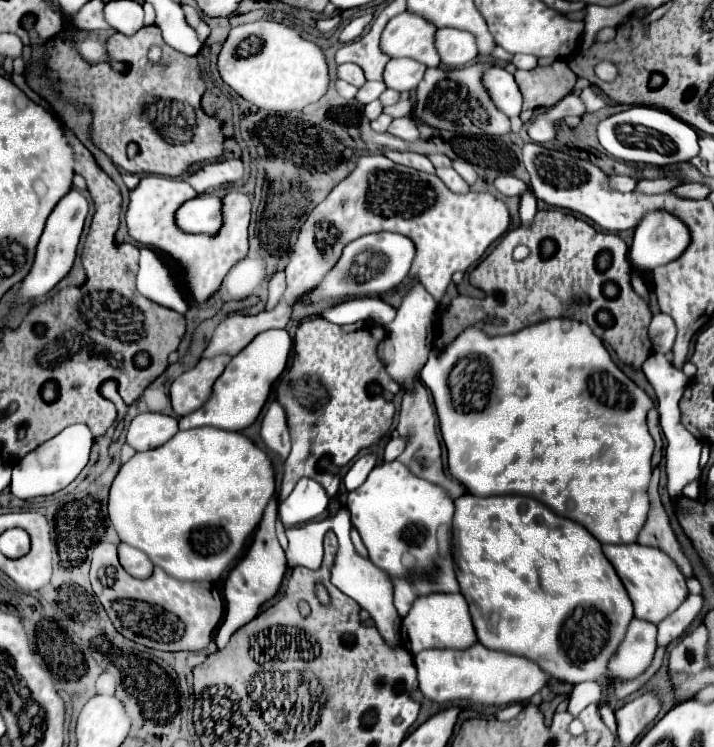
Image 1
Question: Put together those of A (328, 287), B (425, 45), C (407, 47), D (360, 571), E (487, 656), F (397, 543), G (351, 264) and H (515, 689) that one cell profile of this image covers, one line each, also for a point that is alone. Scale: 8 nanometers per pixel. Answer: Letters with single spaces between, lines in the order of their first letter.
A G
B C
D
E H
F

